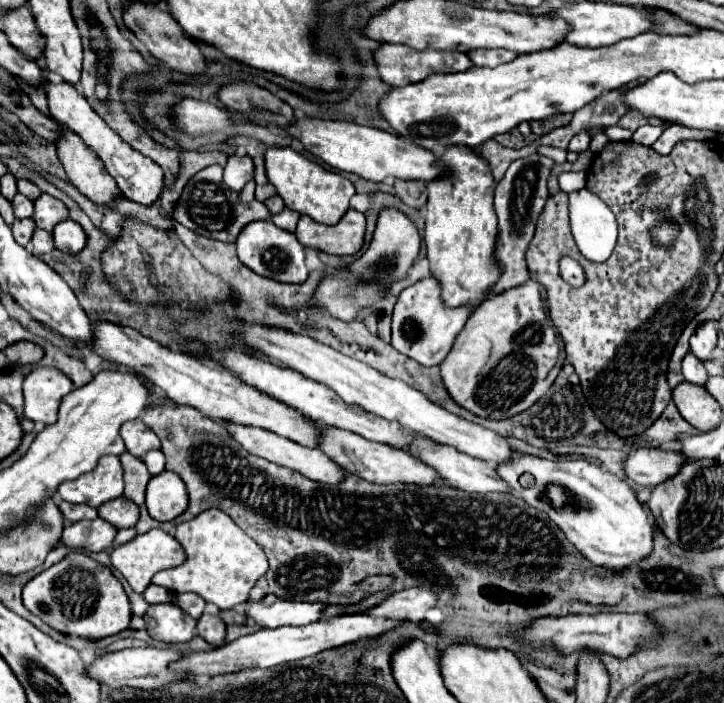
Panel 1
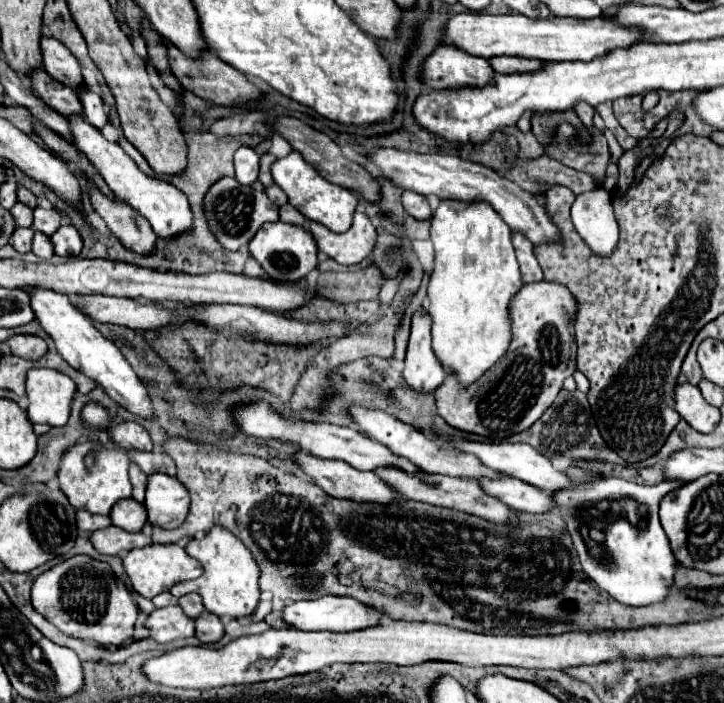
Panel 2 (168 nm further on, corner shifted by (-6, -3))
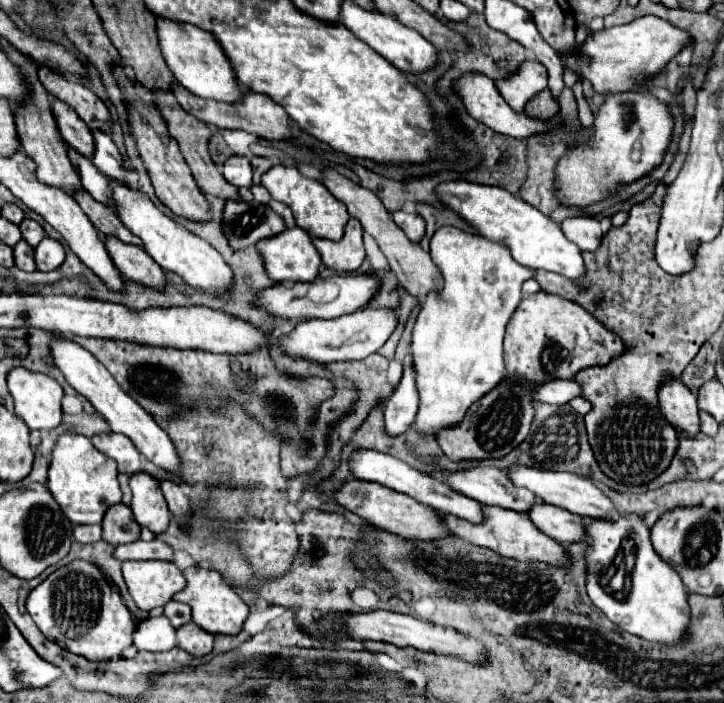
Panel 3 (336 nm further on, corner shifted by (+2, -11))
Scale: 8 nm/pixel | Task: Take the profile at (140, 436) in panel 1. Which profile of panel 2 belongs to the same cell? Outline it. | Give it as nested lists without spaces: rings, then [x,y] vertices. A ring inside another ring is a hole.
[[[124,421],[120,425],[114,425],[110,431],[110,437],[126,449],[142,449],[142,451],[152,451],[154,443],[148,435],[148,431],[136,423],[136,421]]]

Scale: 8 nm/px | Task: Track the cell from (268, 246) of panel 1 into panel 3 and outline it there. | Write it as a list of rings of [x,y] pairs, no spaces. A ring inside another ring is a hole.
[[[300,227],[286,229],[274,239],[256,243],[262,253],[266,273],[282,281],[314,281],[318,277],[320,255],[312,245],[312,239]]]

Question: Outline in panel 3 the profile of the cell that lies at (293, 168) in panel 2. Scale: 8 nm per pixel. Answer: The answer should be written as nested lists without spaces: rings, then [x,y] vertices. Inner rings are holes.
[[[276,165],[266,175],[262,175],[262,185],[268,189],[272,199],[286,203],[292,209],[292,215],[296,219],[296,225],[302,227],[310,237],[326,237],[332,241],[342,239],[344,225],[350,219],[348,209],[318,181],[304,177],[296,165]]]

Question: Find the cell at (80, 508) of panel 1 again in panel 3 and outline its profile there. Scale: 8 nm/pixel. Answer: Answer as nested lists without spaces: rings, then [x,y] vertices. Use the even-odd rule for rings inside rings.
[[[76,525],[74,527],[74,539],[78,543],[94,543],[102,539],[102,527],[100,525]]]

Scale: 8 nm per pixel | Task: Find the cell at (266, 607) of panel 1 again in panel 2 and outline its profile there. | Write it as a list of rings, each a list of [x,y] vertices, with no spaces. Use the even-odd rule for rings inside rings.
[[[320,597],[312,601],[298,601],[298,603],[286,605],[282,611],[286,625],[300,631],[356,631],[356,629],[378,625],[380,615],[382,615],[380,611],[368,605],[362,605],[352,597]]]

